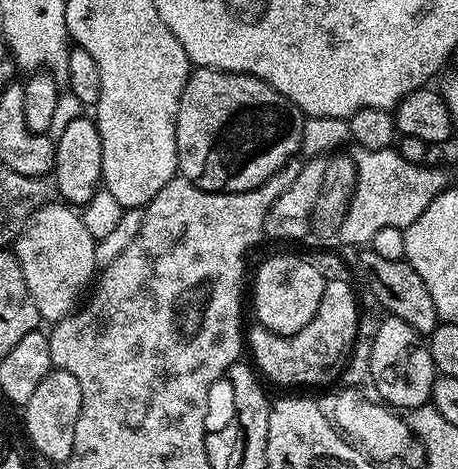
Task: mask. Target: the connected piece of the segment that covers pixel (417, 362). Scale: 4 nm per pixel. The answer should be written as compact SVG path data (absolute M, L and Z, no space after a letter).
M392 316L382 317L381 327L375 336L375 344L371 344L371 360L369 361L369 378L371 386L377 389L376 397L380 401L396 408L398 411L413 410L416 406L421 406L430 401L433 397L433 383L435 381L435 367L431 360L428 341L422 335L411 328L411 324L406 324L404 320Z

